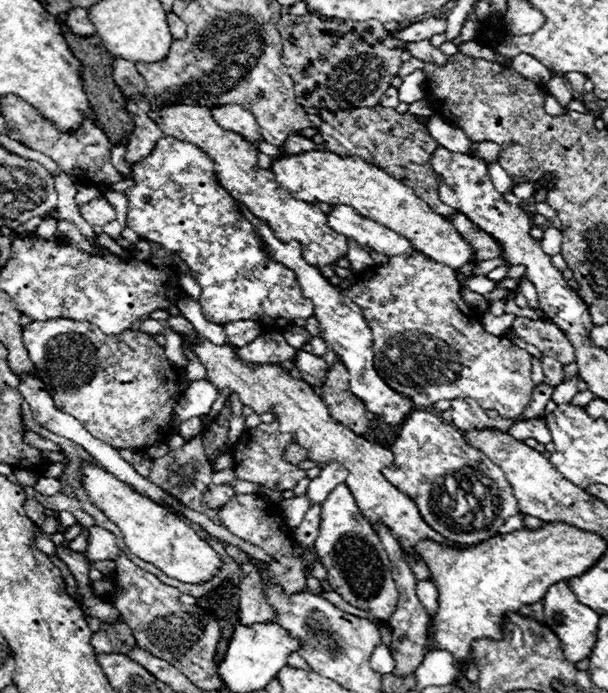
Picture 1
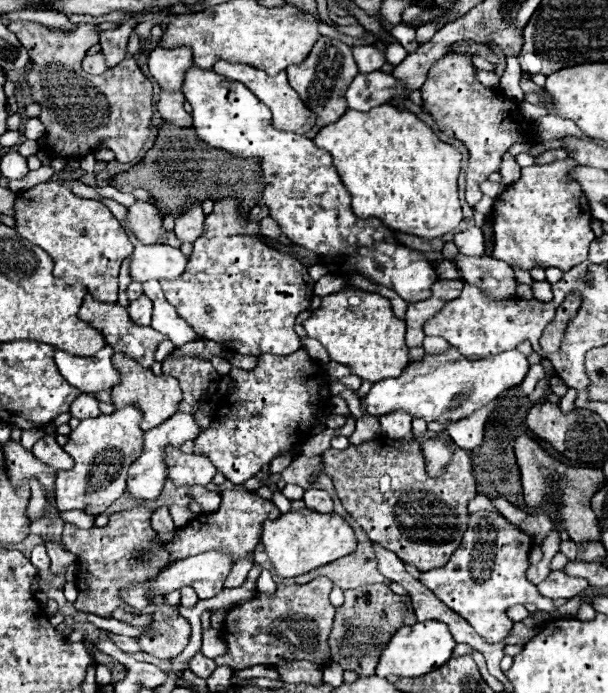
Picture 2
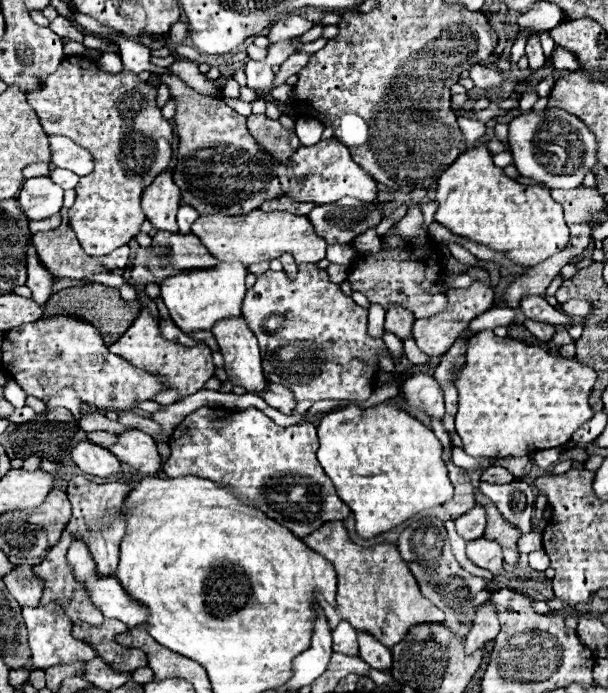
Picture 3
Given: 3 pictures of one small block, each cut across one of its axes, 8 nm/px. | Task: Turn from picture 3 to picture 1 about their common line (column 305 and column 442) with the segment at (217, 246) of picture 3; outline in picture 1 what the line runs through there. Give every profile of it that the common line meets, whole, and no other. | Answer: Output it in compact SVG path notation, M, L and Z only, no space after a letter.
M310 150L294 156L282 152L276 160L272 160L270 170L288 192L298 196L298 200L326 202L330 206L352 206L362 216L406 236L420 252L424 252L434 262L448 264L454 270L460 270L464 264L478 264L472 246L458 234L448 218L432 212L430 206L420 200L410 186L388 176L382 168L358 156L336 156L334 152L326 150Z

